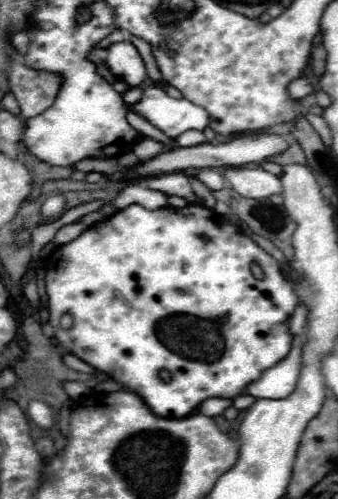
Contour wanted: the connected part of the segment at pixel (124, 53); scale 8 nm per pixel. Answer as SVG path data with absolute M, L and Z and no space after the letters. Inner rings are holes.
M127 41L113 43L107 49L105 63L107 63L107 69L115 77L121 77L129 87L139 87L147 79L143 59L139 57L137 49Z

